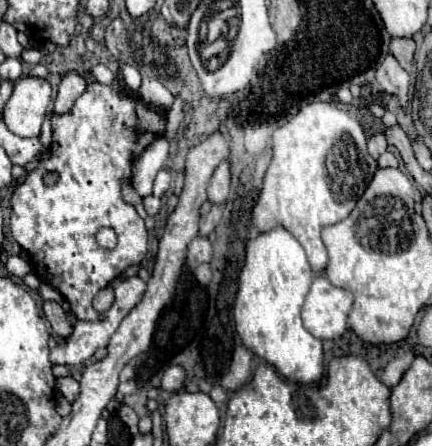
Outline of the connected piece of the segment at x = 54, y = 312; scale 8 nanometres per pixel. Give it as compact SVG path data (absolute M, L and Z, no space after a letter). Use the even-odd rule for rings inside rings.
M45 303L43 311L45 311L45 317L49 319L53 331L61 339L67 339L73 333L73 323L67 319L67 313L63 311L63 307L59 303Z

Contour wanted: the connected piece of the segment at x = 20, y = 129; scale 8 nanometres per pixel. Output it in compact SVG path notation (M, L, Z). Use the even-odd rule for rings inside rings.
M25 75L15 81L13 93L3 109L5 125L17 137L39 137L41 123L51 103L51 85L47 79Z

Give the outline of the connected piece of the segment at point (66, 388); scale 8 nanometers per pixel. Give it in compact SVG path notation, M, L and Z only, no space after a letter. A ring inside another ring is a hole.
M69 377L69 379L59 379L59 387L61 387L63 397L65 397L69 403L73 403L73 401L79 397L79 383L77 383L73 377Z

